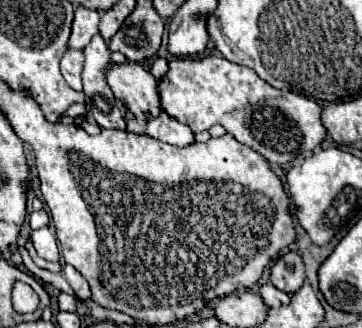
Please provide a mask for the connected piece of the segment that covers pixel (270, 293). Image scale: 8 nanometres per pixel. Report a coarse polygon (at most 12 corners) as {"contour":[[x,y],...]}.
{"contour":[[271,283],[261,285],[257,293],[269,307],[281,307],[291,301],[289,293]]}

